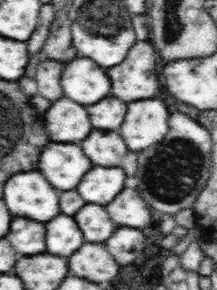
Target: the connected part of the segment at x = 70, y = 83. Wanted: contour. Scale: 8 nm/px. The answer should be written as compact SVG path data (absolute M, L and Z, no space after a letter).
M79 58L66 64L62 72L64 96L78 104L96 104L110 92L110 78L94 60Z

